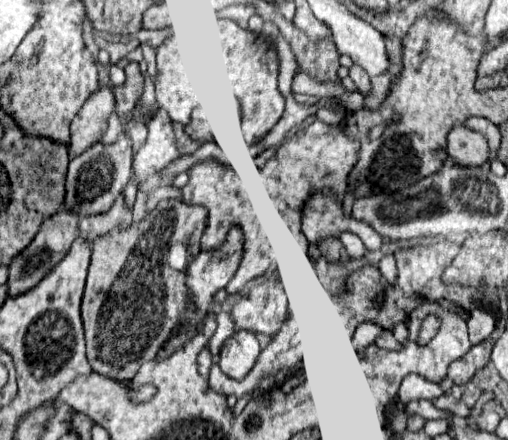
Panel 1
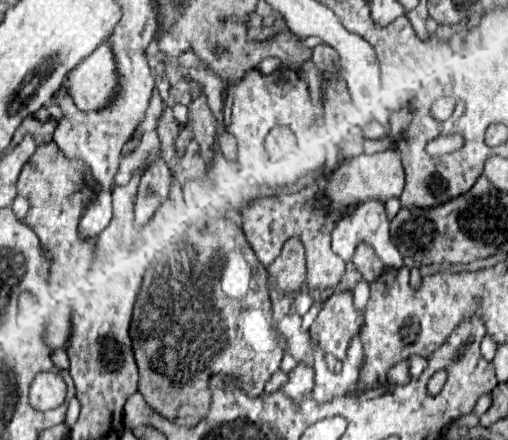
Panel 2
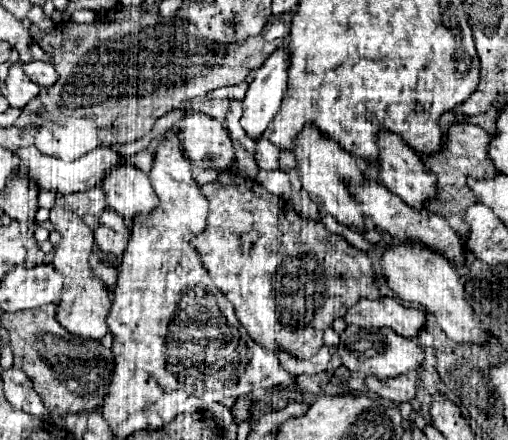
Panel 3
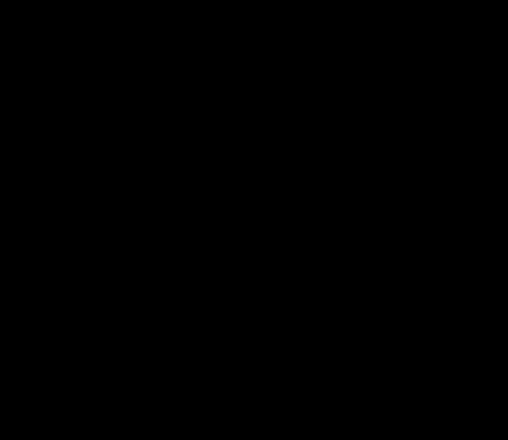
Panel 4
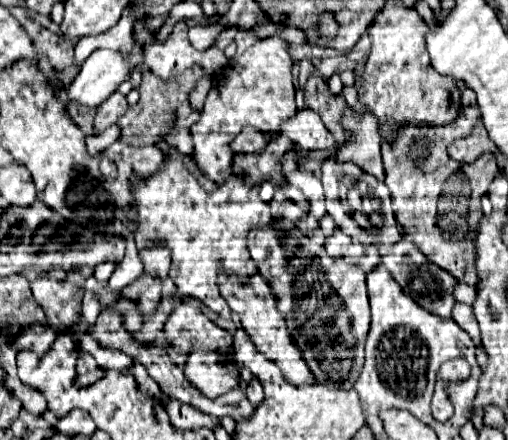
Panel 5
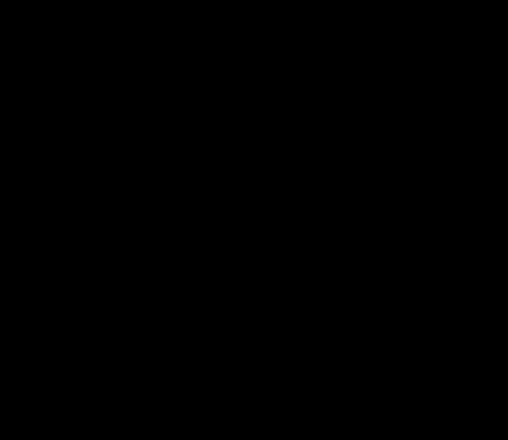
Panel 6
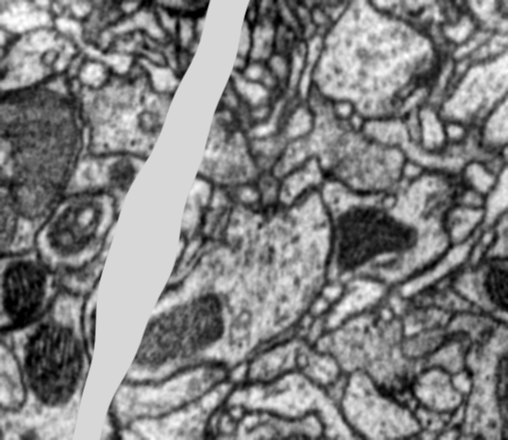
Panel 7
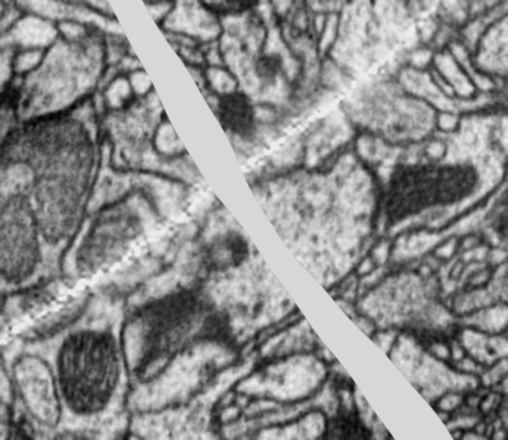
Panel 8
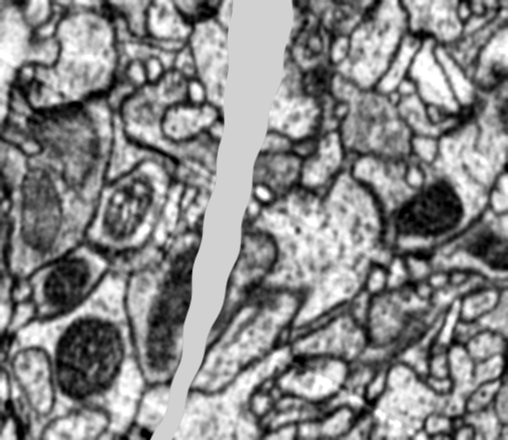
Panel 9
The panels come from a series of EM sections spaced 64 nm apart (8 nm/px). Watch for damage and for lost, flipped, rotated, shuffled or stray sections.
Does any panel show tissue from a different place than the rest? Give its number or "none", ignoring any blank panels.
3

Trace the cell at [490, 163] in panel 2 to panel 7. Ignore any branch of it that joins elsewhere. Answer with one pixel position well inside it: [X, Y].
[460, 221]

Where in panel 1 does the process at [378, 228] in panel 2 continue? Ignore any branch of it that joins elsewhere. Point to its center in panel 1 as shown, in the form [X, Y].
[323, 218]

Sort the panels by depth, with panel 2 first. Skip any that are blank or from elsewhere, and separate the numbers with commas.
2, 1, 5, 9, 8, 7

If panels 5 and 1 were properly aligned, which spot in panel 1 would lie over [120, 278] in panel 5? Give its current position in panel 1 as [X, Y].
[359, 248]

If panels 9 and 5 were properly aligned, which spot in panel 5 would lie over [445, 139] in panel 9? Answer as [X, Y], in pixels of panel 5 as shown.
[74, 136]

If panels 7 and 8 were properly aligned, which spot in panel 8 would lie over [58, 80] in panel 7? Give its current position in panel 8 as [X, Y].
[75, 100]

